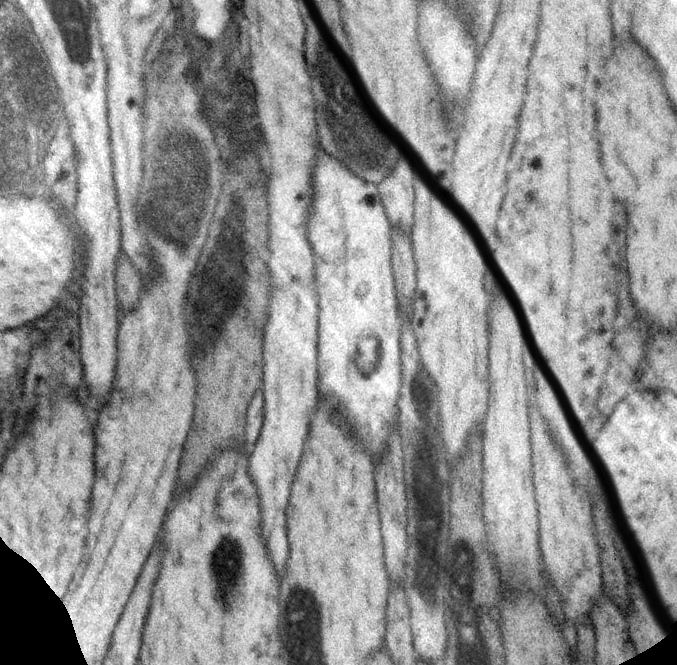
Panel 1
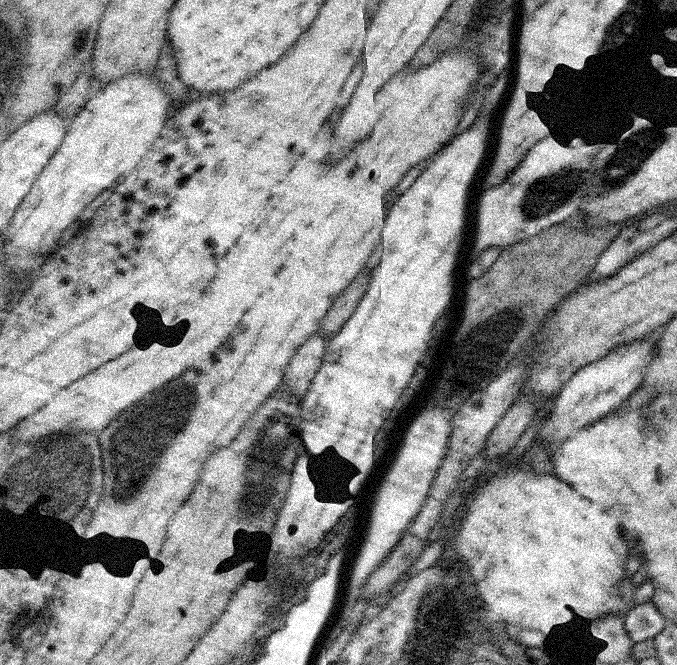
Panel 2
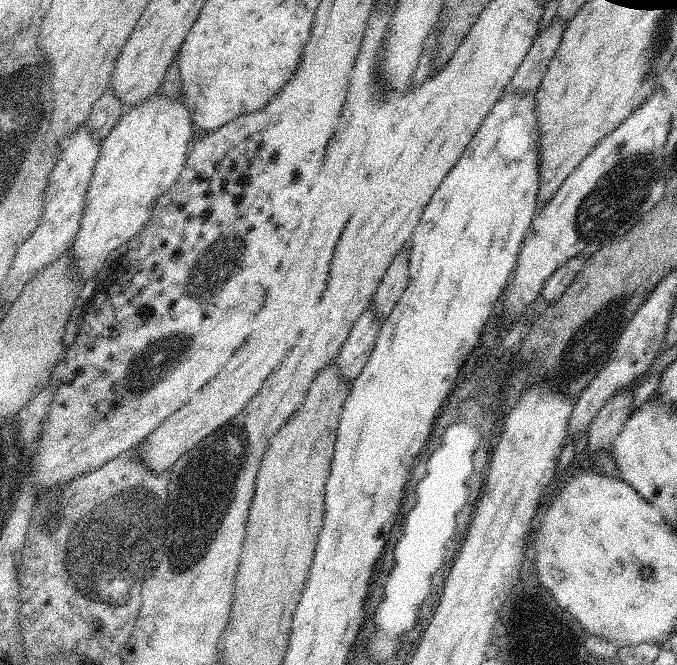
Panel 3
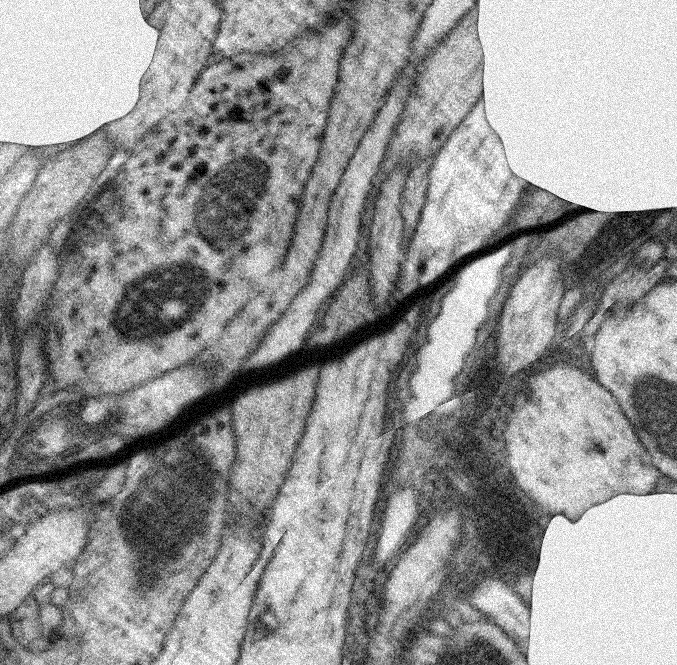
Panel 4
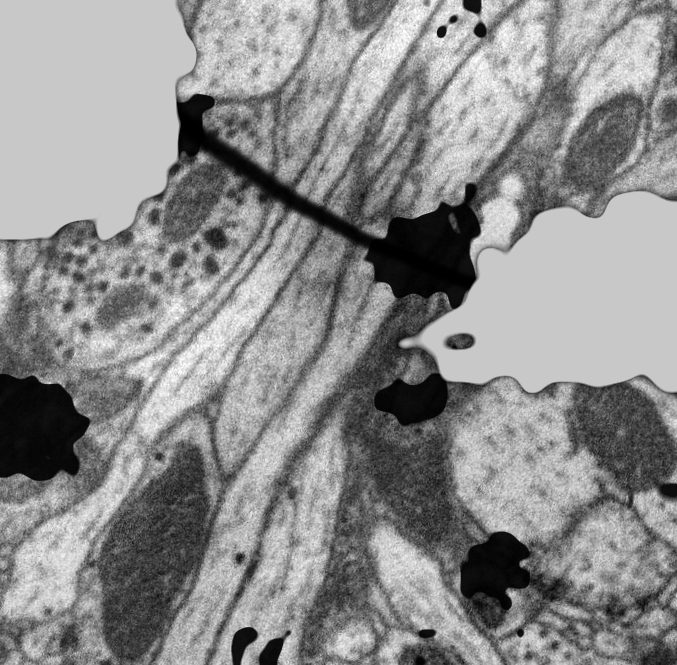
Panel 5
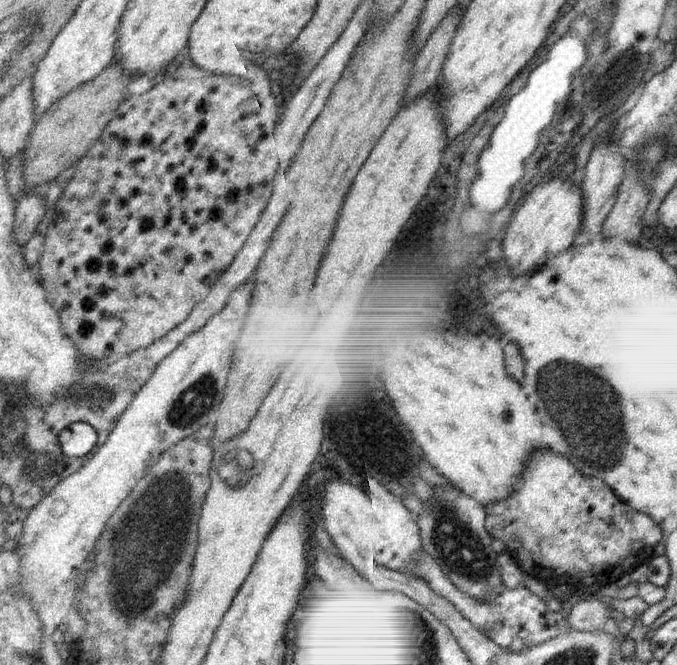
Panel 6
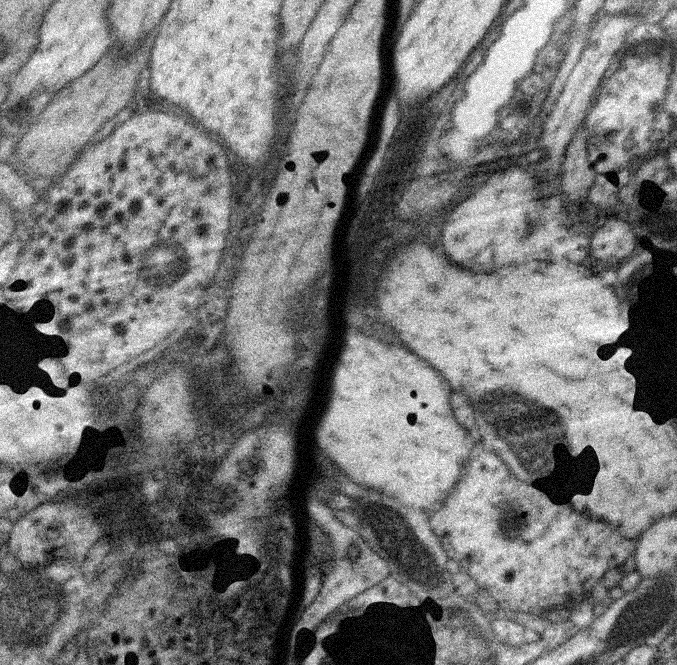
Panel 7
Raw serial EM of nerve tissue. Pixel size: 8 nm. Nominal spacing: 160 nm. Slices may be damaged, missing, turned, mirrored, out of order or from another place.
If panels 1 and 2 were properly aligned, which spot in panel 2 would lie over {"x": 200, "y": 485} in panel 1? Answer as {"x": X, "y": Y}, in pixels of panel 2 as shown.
{"x": 560, "y": 266}

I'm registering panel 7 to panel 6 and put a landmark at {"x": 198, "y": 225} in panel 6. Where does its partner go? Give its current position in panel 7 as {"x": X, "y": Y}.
{"x": 164, "y": 256}

